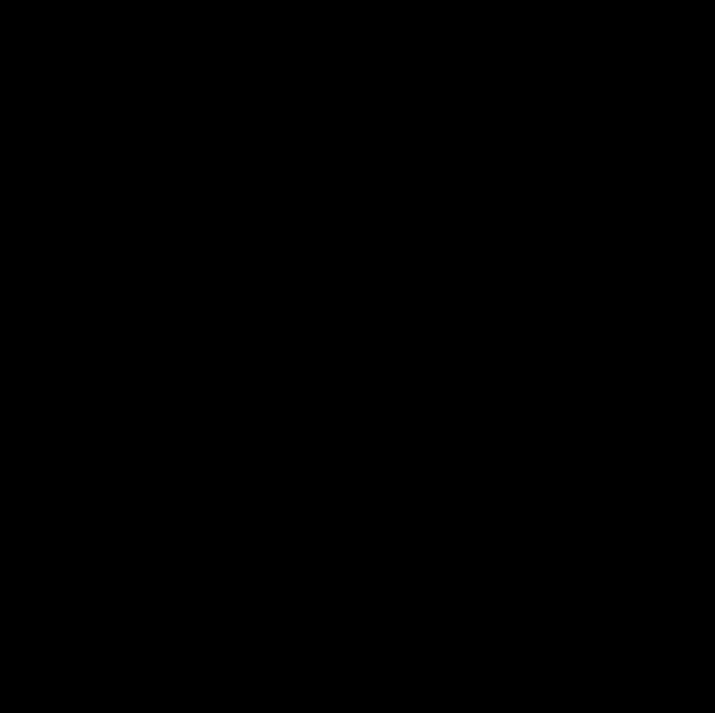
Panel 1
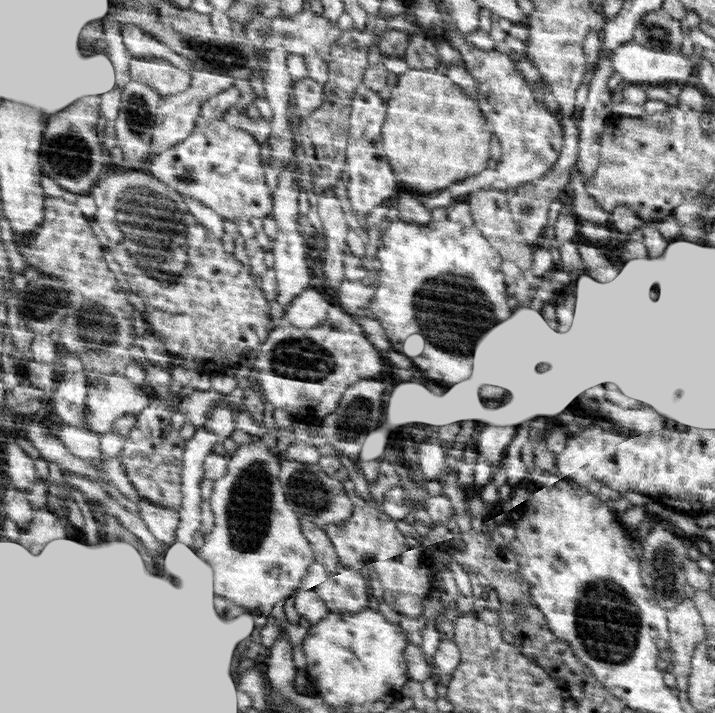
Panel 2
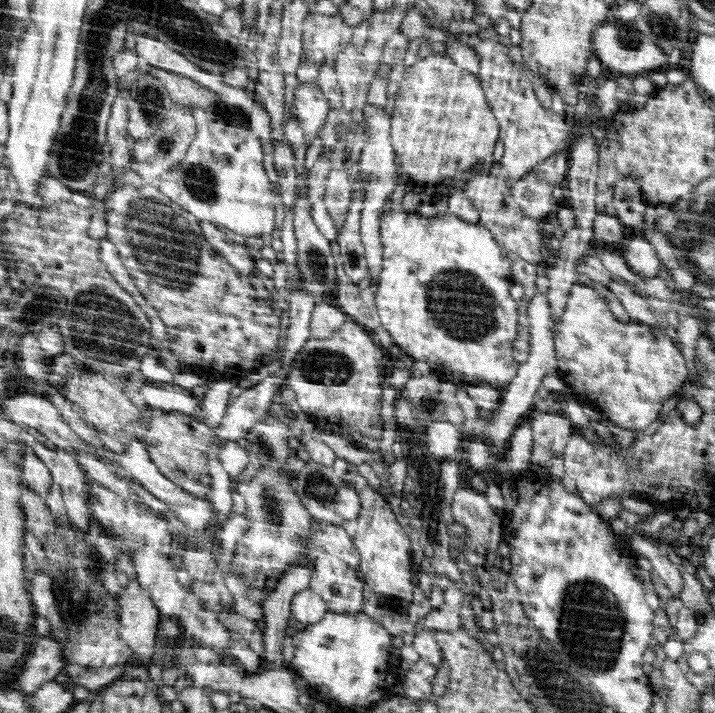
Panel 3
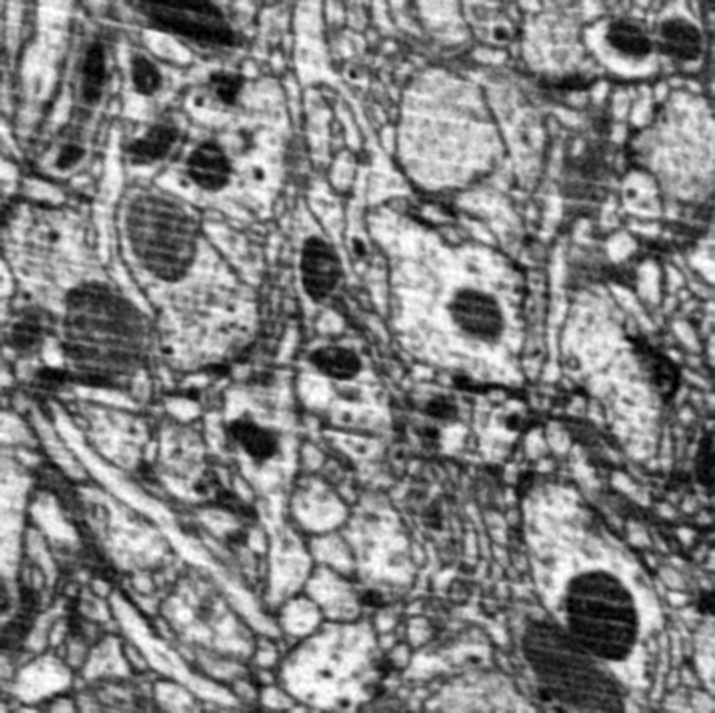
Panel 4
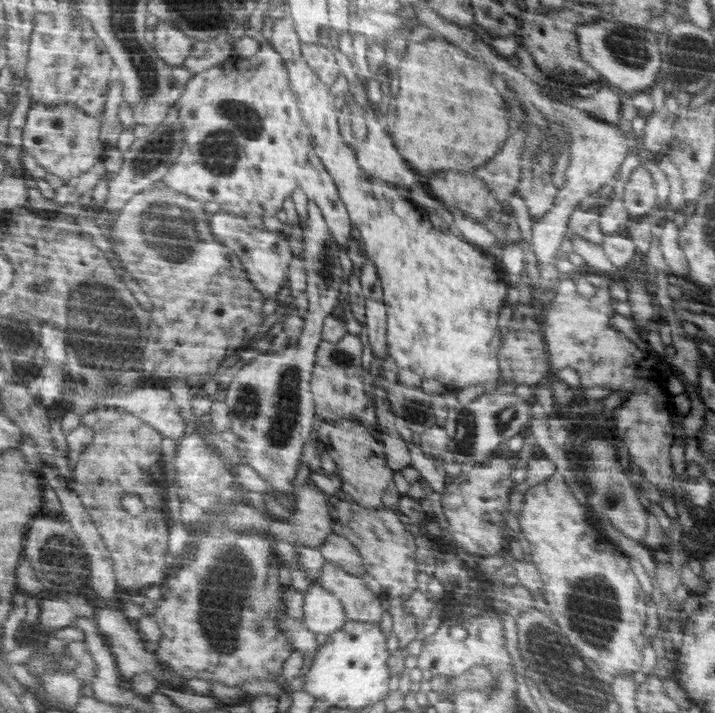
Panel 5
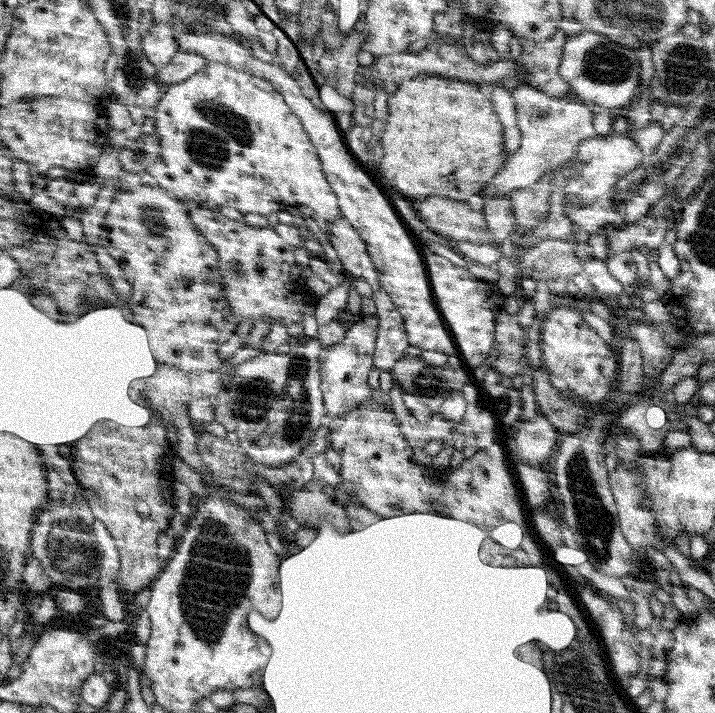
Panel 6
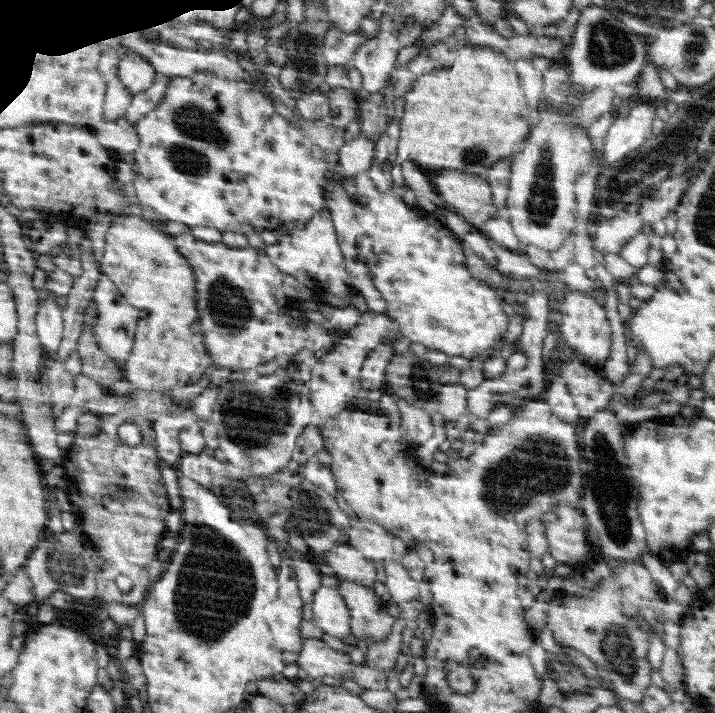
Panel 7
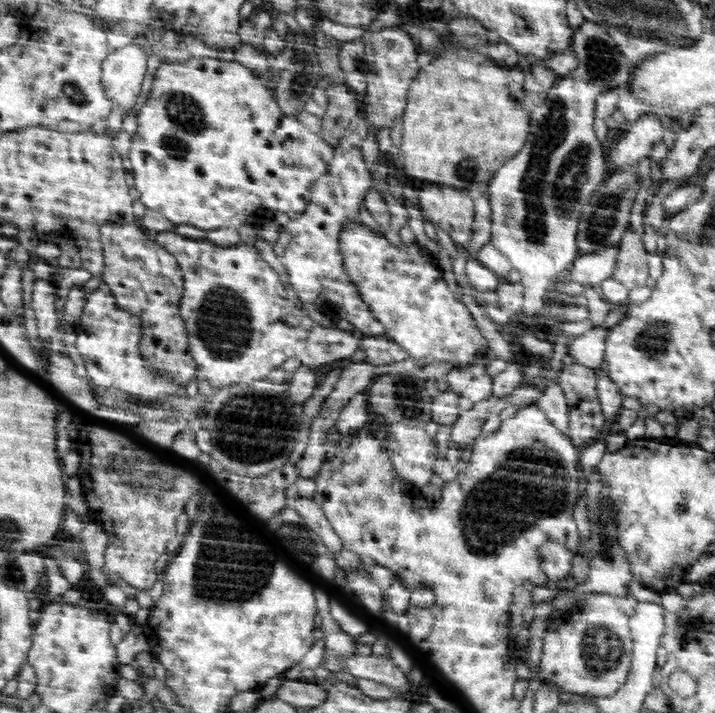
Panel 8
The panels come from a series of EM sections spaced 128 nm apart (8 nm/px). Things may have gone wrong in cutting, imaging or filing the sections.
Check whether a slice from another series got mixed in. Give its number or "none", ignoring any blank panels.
none

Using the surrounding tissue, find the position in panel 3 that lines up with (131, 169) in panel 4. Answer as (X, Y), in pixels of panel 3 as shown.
(129, 178)

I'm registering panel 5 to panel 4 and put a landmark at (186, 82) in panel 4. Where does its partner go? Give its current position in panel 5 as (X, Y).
(195, 76)

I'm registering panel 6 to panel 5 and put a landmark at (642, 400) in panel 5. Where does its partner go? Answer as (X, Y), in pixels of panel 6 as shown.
(629, 428)

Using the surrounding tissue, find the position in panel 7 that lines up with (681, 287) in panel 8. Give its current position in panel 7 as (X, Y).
(690, 268)

